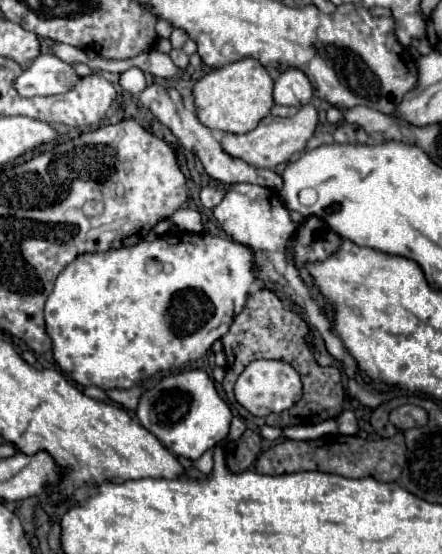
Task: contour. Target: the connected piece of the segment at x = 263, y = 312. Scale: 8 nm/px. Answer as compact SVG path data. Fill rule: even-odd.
M260 289L256 291L254 295L248 297L246 301L246 307L240 315L234 317L234 323L230 327L230 331L222 337L222 343L224 343L224 353L226 353L226 377L222 381L224 385L224 391L226 391L226 397L228 401L238 409L238 413L254 423L256 427L262 427L266 425L266 417L254 417L250 415L234 397L234 383L238 379L238 375L246 369L248 363L256 361L256 359L280 359L280 361L292 361L292 359L310 359L310 351L314 351L314 347L308 343L306 335L310 333L310 327L308 323L294 311L288 311L284 309L282 301L276 297L276 293L272 293L270 289Z

